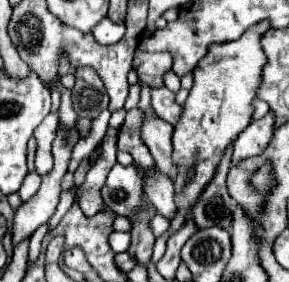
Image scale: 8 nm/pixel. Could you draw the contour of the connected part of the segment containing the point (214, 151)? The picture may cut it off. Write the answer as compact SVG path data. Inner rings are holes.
M261 21L253 25L241 39L235 43L223 43L223 47L213 47L211 55L203 59L193 69L193 87L183 105L181 119L175 123L173 131L173 163L177 167L175 179L175 205L177 213L171 219L169 229L156 237L153 246L152 262L156 263L166 251L167 239L179 231L187 219L187 213L203 193L203 189L213 179L221 157L227 147L239 137L239 133L253 121L253 101L257 97L257 89L261 85L263 67L267 57L261 49L261 37L271 29L269 21ZM189 169L193 169L193 177L189 177Z

